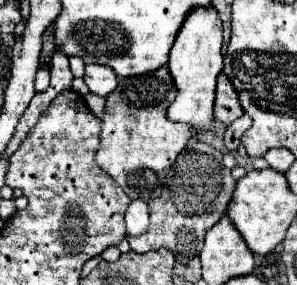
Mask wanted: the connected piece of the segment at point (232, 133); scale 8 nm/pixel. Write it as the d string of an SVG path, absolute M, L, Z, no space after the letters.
M244 114L242 118L238 118L236 122L232 122L232 124L228 126L226 136L224 136L224 144L226 144L226 148L228 148L230 152L234 152L234 150L238 148L242 134L244 134L250 126L252 126L252 118L250 118L248 114Z

